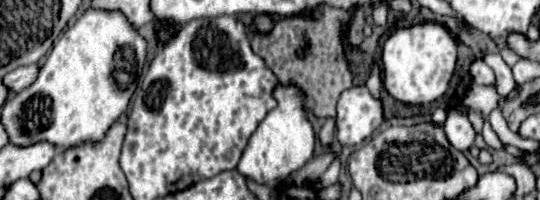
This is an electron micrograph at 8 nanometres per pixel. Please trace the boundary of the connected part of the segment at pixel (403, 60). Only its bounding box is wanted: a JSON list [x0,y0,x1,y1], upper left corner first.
[382,21,456,105]

